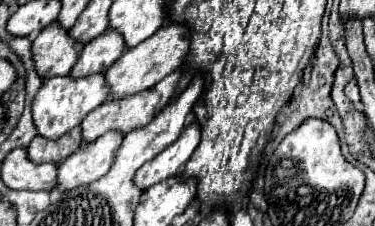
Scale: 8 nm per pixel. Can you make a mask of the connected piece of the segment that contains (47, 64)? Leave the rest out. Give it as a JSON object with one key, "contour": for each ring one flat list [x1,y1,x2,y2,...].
{"contour":[[57,21,45,27,33,41,35,69,41,77,69,75,79,59,83,43,77,43]]}

